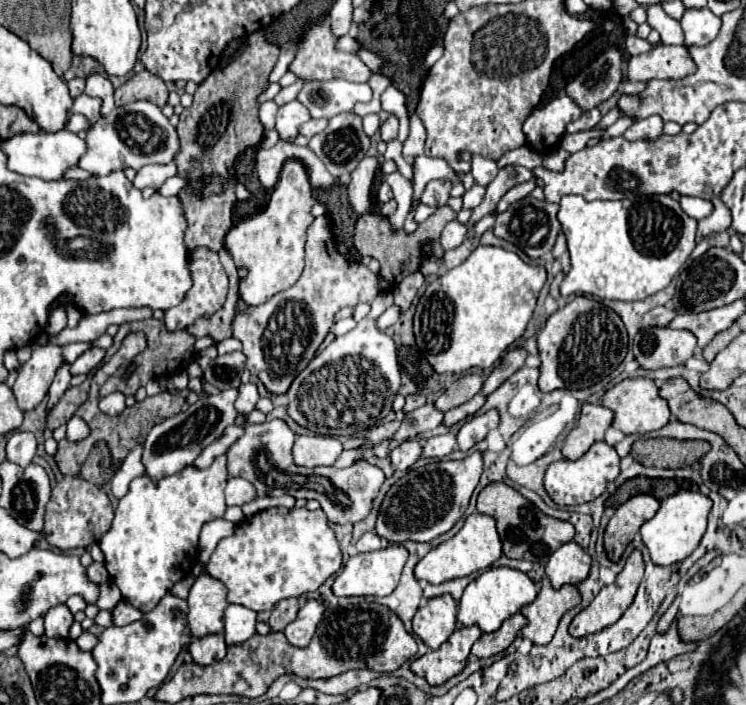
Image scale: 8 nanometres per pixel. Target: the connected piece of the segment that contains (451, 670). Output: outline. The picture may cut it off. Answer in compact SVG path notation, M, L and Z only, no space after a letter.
M478 626L456 630L438 650L428 650L422 658L414 660L410 664L412 672L426 678L430 686L444 684L448 678L458 676L464 670L470 648L480 638L480 634L482 630Z

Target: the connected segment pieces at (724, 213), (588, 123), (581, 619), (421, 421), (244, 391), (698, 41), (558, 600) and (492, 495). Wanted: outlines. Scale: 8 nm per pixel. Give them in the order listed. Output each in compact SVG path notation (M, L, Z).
M720 198L712 200L714 212L702 220L698 220L698 238L706 238L716 232L724 232L730 228L730 212Z
M592 108L592 110L586 110L586 112L582 112L582 116L576 120L576 122L572 122L572 124L568 124L568 134L574 134L574 132L582 132L582 130L590 130L590 128L594 128L598 122L600 122L600 118L602 118L602 114L600 114L600 110L598 108Z
M634 550L624 566L624 570L616 576L616 582L610 584L610 586L604 586L598 596L590 602L588 608L584 608L570 624L568 632L574 636L574 638L582 638L582 636L588 636L588 634L594 634L594 632L600 632L608 626L612 626L614 622L620 620L620 616L626 612L626 608L634 602L634 596L636 596L636 590L638 590L638 584L644 576L644 560L642 560L642 554L640 550Z
M424 404L412 412L408 412L400 424L400 428L396 430L396 434L392 436L394 440L398 442L404 442L404 440L410 440L410 438L416 438L420 432L426 432L426 430L434 430L436 426L442 424L442 418L444 414L438 412L432 404Z
M242 384L240 386L240 396L238 396L238 400L236 400L236 410L238 412L250 412L250 410L254 410L254 406L256 406L256 402L258 402L258 390L256 390L256 386L254 384Z
M686 8L684 16L680 18L680 24L688 46L704 46L712 42L720 30L720 18L708 8Z
M544 578L536 600L520 610L528 620L528 624L522 628L522 636L540 646L548 644L558 628L560 618L578 604L580 592L576 586L562 586L554 590L550 580Z
M492 482L488 484L480 494L476 502L476 510L480 514L488 514L496 518L496 528L502 540L502 552L508 558L520 558L528 562L540 562L546 564L548 556L556 552L562 544L570 542L574 538L574 528L568 522L544 516L530 500L526 500L522 494L518 494L514 488L510 488L504 482Z

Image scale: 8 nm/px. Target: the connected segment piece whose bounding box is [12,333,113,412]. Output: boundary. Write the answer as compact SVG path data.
M105 333L93 342L76 342L76 344L66 344L66 346L58 346L58 344L38 346L38 344L32 344L32 358L30 358L26 364L22 364L20 374L18 374L18 378L16 378L16 384L12 386L14 398L16 398L16 402L18 402L18 408L26 412L26 410L36 408L36 406L44 400L44 396L48 394L48 388L50 388L50 384L52 384L52 380L54 380L54 374L56 374L56 370L58 370L58 366L60 366L62 362L70 362L70 364L72 364L72 362L74 362L80 354L86 352L88 348L99 347L107 349L112 345L112 342L113 337Z

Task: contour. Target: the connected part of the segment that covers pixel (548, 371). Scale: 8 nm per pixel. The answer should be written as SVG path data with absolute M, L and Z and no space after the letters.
M576 296L564 308L558 308L538 332L538 352L542 358L538 386L542 392L552 392L558 388L588 388L618 368L626 356L626 348L628 336L620 316L598 300Z

